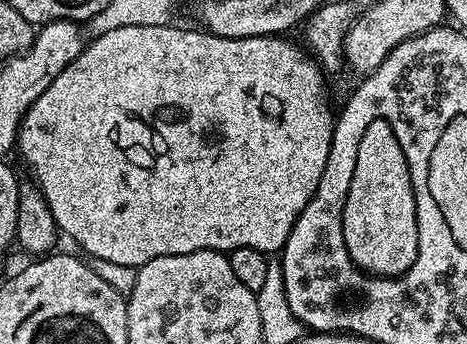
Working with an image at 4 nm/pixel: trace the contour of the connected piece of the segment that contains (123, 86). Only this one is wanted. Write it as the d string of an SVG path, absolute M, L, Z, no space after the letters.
M128 25L128 29L112 29L103 35L93 36L83 46L80 57L76 57L76 61L72 61L72 65L68 65L68 69L64 69L64 73L60 73L60 77L56 77L56 81L52 81L52 85L48 85L48 89L44 89L44 93L40 93L40 97L36 97L36 101L28 109L28 113L23 117L22 125L18 129L16 151L22 154L22 159L26 162L27 169L30 170L29 178L37 182L39 189L42 191L44 201L48 201L48 209L52 209L52 217L56 217L56 225L59 232L65 238L67 235L68 238L75 239L86 250L85 254L89 257L100 257L104 261L114 262L115 265L128 265L129 267L140 268L156 257L179 255L180 253L196 253L197 251L229 253L241 247L247 247L248 249L260 249L267 253L273 253L273 251L274 253L281 252L283 245L286 244L288 237L292 233L292 225L296 225L300 213L306 208L308 201L312 201L312 197L316 193L316 185L320 185L320 177L324 177L324 165L328 165L328 153L332 149L336 115L333 110L330 112L330 99L326 96L327 76L322 68L318 66L317 59L307 54L301 46L298 48L296 44L289 43L289 38L286 37L270 35L233 39L232 37L211 35L205 29L185 31L182 27L174 26Z

